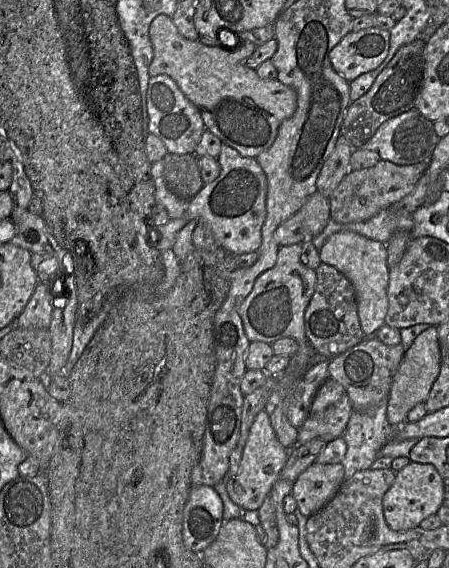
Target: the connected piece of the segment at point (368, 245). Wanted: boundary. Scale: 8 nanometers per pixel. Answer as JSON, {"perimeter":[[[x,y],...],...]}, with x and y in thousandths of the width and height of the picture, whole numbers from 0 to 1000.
{"perimeter":[[[757,407],[731,417],[710,438],[717,463],[746,470],[784,498],[795,530],[795,549],[815,592],[835,588],[855,570],[864,544],[862,505],[869,472],[862,467],[860,430],[784,407]]]}

